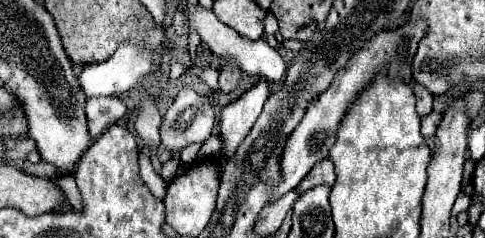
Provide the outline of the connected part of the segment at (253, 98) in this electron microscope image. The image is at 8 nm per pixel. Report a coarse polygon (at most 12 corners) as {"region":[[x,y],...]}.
{"region":[[259,80],[223,108],[217,126],[225,158],[259,118],[269,84]]}

